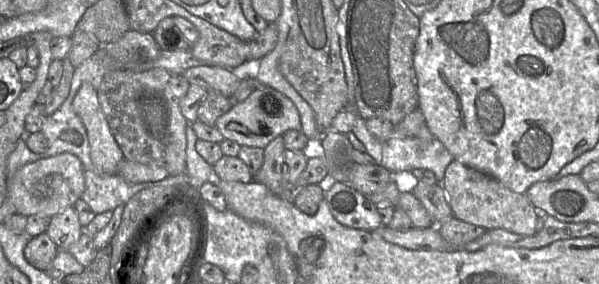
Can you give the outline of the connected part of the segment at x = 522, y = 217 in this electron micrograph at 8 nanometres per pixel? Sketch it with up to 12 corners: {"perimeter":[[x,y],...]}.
{"perimeter":[[453,160],[443,188],[453,216],[532,236],[524,193]]}

